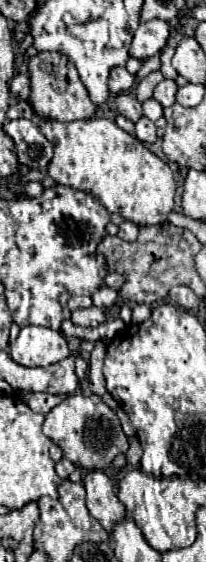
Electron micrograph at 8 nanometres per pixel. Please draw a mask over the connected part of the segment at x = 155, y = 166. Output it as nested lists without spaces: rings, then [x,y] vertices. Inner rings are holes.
[[[43,119],[39,127],[55,147],[55,155],[49,163],[49,175],[57,183],[93,195],[109,213],[117,213],[131,223],[159,225],[167,221],[167,215],[173,211],[173,205],[175,205],[173,199],[175,199],[177,183],[173,177],[173,171],[165,161],[161,161],[155,153],[151,153],[135,135],[119,129],[109,119],[85,119],[85,121],[71,121],[71,123]]]

